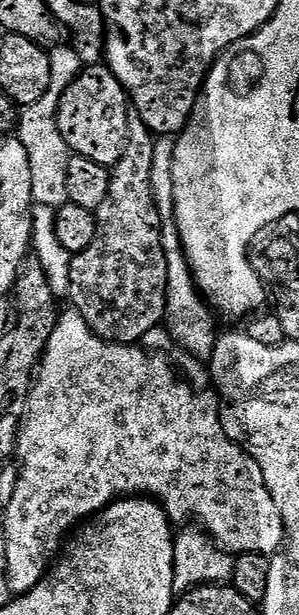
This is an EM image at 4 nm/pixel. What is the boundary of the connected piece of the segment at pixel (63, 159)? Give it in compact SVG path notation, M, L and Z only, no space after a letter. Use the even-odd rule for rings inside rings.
M68 44L60 45L55 45L49 51L52 81L49 82L48 90L45 91L44 96L38 102L34 102L32 106L21 111L16 125L17 139L20 140L23 148L25 148L25 154L28 156L33 203L50 206L55 210L69 203L66 186L67 166L72 155L59 130L60 98L63 97L64 91L78 77L84 67L74 48Z

